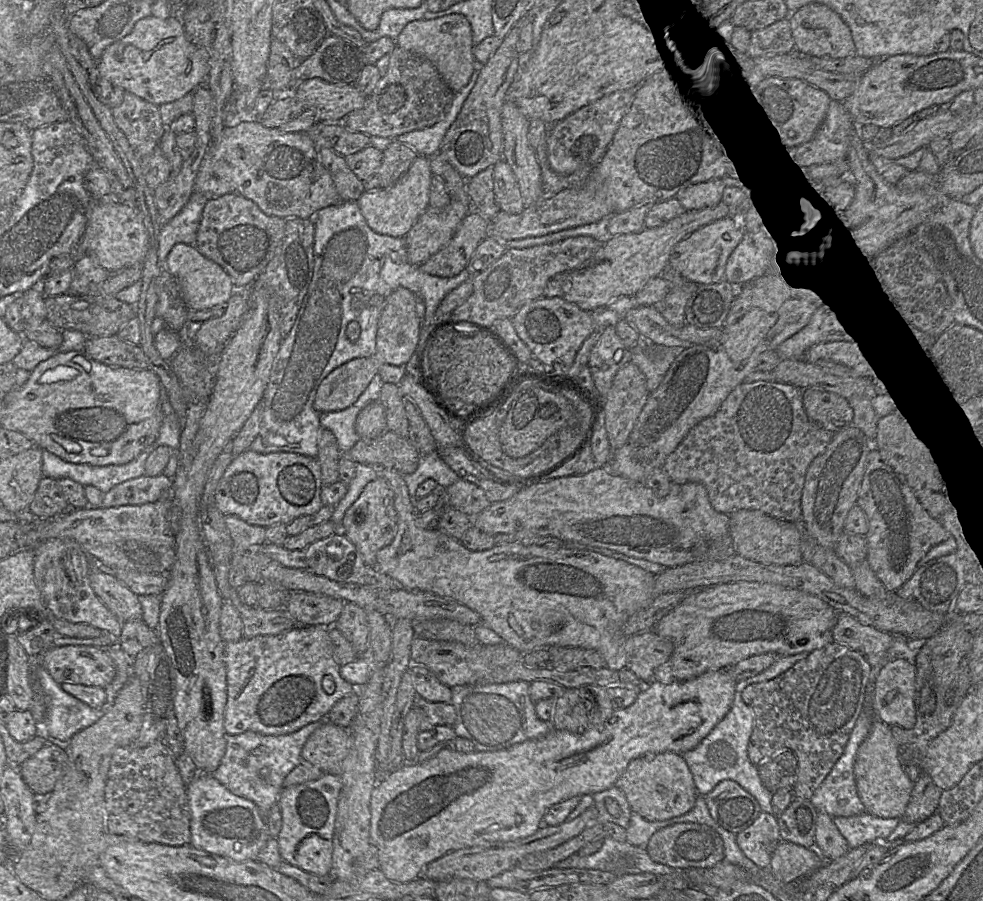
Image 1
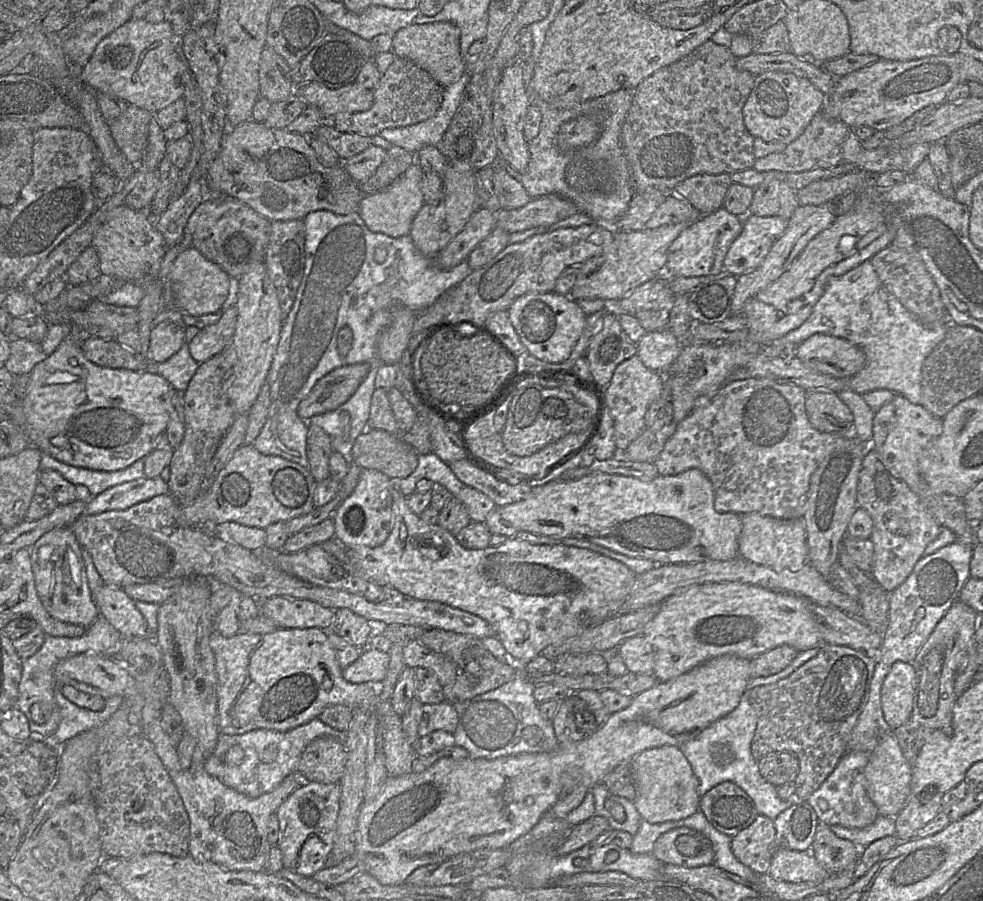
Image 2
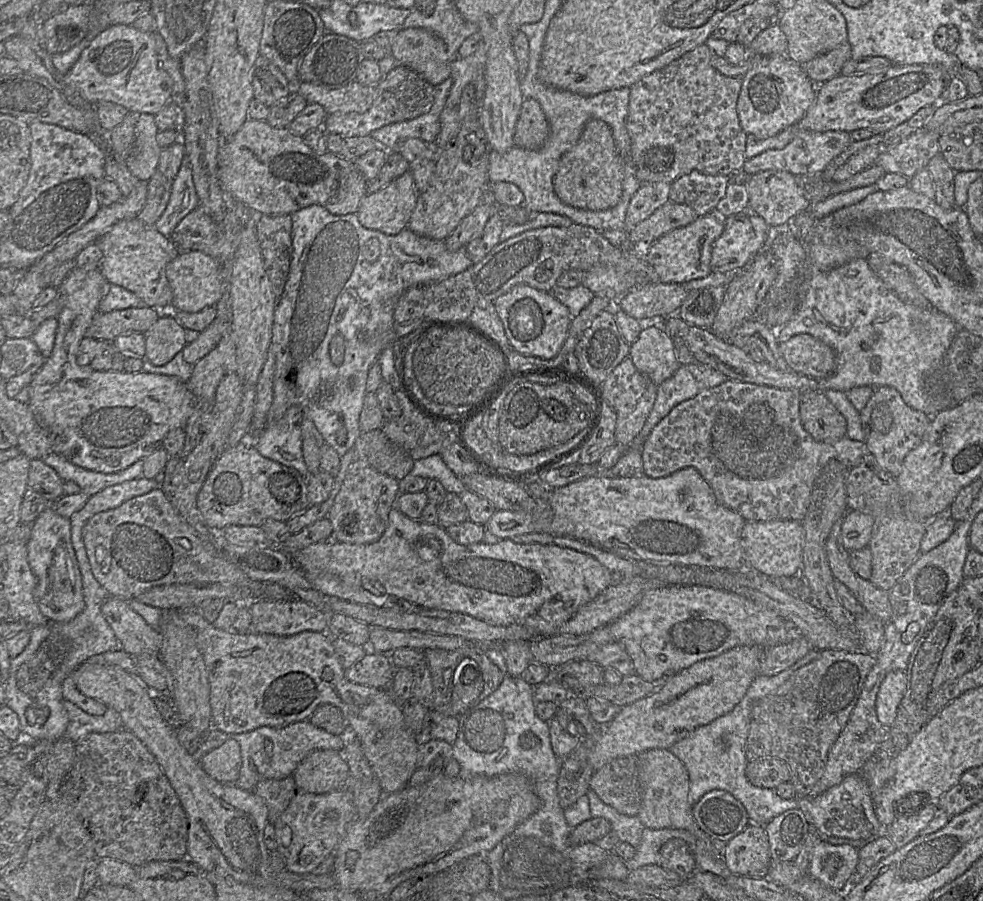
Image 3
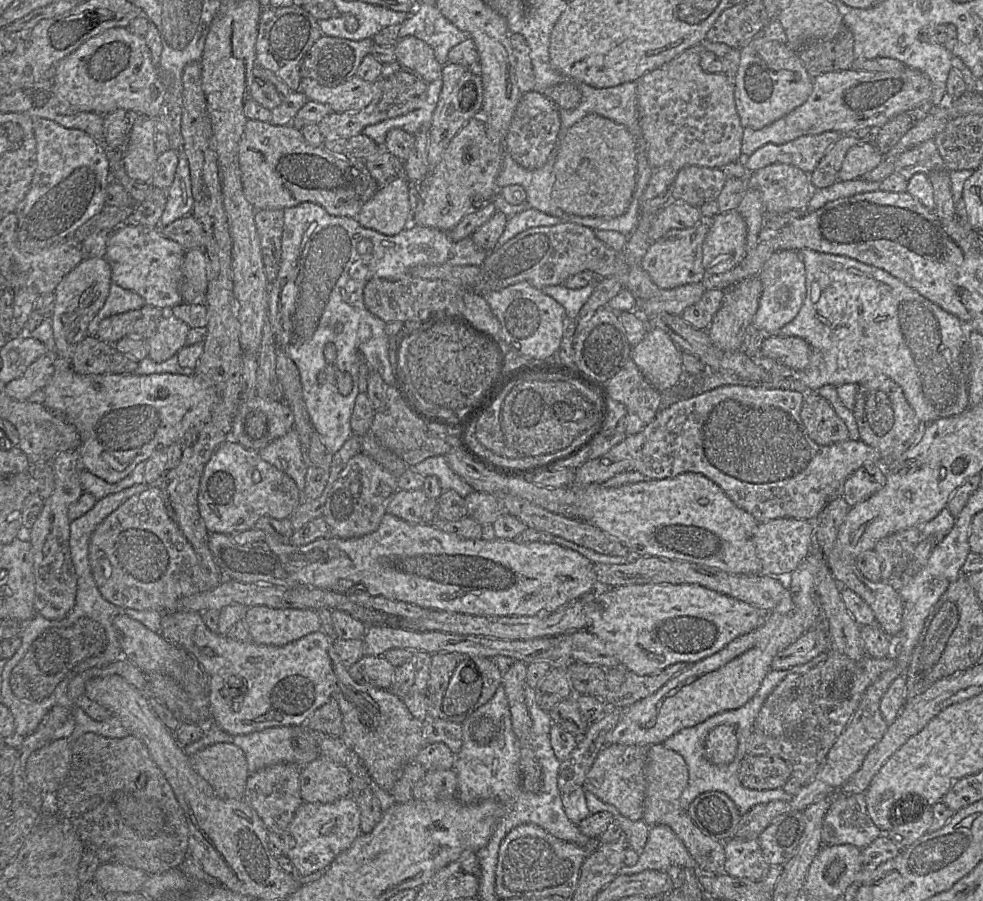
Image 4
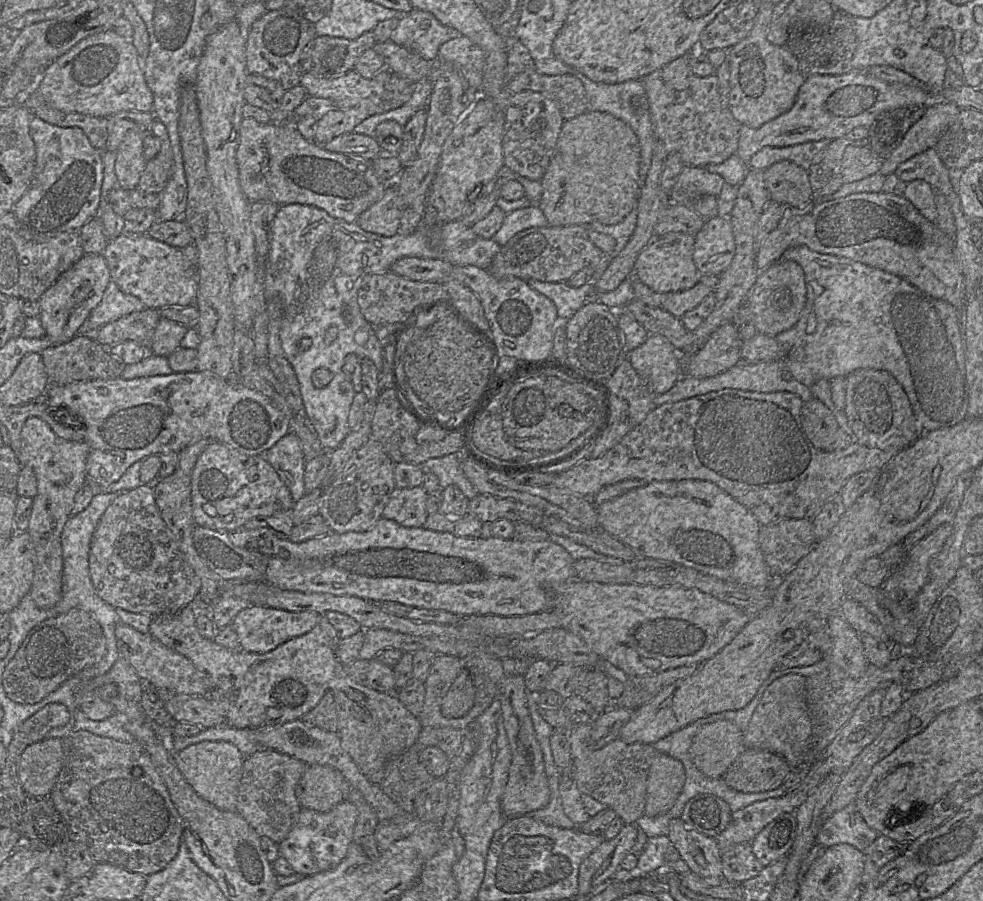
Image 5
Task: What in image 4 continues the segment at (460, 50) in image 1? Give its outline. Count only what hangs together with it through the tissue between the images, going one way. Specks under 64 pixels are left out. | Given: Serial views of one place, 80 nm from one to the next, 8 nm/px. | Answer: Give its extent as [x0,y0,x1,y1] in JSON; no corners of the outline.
[394,35,442,83]

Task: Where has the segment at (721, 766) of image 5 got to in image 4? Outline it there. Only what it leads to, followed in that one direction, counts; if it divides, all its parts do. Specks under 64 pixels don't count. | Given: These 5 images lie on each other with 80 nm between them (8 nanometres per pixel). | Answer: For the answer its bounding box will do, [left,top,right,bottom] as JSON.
[704,725,738,765]

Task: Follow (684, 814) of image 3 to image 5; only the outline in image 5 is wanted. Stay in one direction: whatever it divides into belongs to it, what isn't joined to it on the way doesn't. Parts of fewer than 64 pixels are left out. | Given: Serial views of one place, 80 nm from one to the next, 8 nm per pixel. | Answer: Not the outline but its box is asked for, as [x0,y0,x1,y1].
[644,752,723,881]

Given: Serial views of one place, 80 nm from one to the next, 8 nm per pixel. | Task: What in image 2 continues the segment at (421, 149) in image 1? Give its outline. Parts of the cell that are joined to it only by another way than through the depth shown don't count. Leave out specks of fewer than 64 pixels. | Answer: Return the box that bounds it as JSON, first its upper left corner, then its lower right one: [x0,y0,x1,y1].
[379,72,470,153]

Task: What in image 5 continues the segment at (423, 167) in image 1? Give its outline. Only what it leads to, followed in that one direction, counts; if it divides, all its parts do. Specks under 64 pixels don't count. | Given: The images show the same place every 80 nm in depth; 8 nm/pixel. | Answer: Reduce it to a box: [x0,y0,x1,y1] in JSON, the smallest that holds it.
[357,180,402,237]

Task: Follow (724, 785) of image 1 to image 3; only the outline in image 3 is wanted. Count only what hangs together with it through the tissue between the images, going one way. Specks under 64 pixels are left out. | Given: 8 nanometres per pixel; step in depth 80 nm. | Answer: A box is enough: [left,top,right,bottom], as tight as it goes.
[692,789,749,842]

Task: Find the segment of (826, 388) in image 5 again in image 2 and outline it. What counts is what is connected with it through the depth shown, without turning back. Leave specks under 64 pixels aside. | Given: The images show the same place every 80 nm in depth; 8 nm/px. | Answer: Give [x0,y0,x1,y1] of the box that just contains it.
[784,261,949,444]

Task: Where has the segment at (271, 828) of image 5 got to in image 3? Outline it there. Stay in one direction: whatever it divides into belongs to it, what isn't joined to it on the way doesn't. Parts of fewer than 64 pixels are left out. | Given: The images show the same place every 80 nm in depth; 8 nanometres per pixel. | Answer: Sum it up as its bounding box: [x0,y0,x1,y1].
[253,776,297,823]

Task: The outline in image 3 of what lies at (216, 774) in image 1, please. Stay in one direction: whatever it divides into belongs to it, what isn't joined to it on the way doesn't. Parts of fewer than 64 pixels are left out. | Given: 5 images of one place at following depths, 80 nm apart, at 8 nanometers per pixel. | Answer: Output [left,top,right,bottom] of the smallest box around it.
[192,720,348,790]

